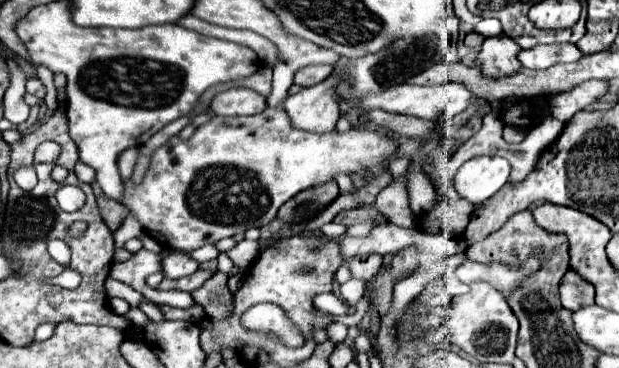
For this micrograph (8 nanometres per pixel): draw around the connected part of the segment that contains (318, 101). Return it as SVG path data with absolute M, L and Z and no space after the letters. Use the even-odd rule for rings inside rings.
M337 76L325 78L317 86L303 88L301 92L287 96L283 106L293 122L293 126L311 132L331 132L339 118L337 104Z

